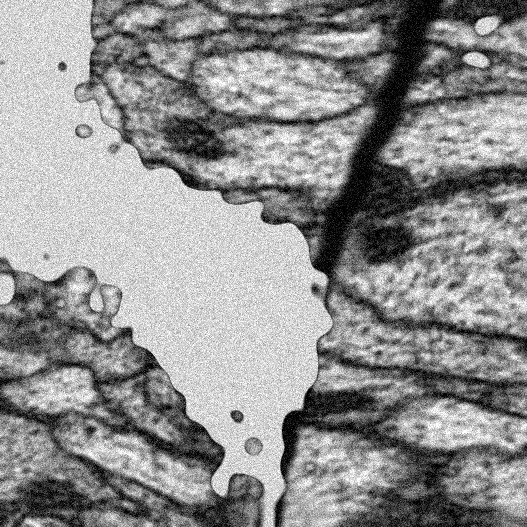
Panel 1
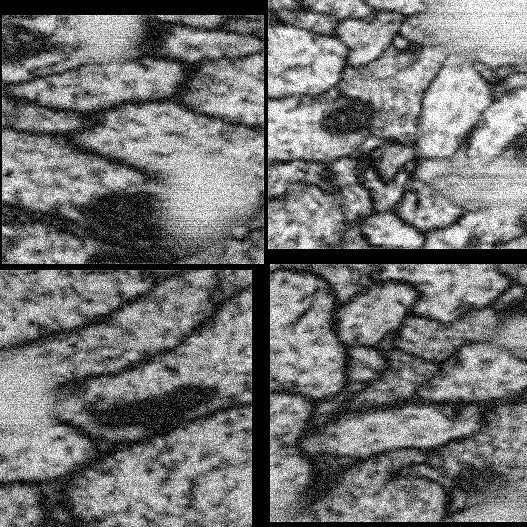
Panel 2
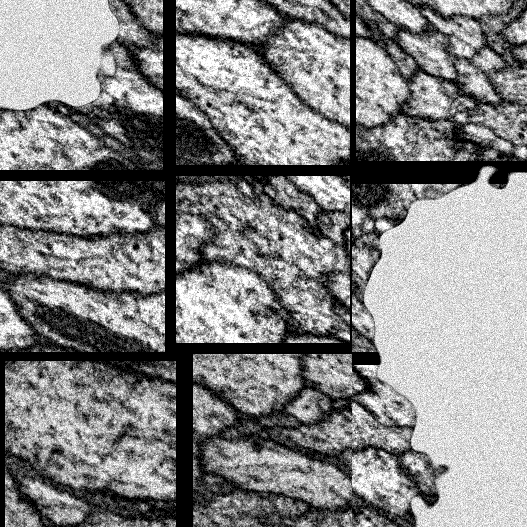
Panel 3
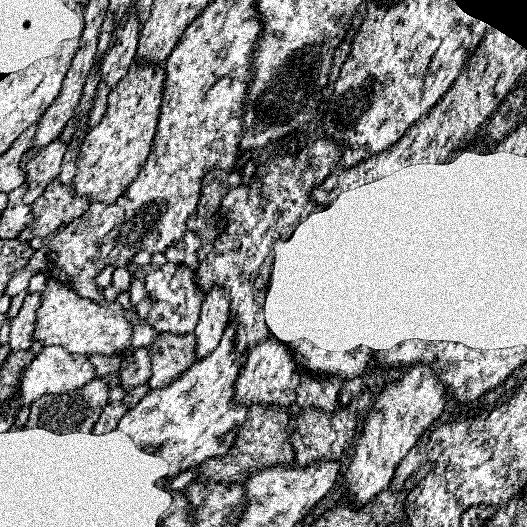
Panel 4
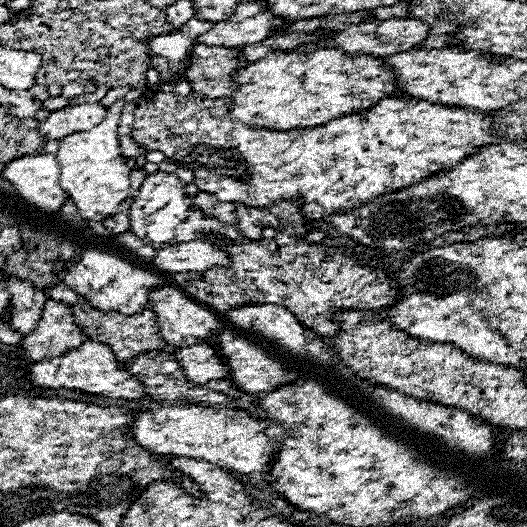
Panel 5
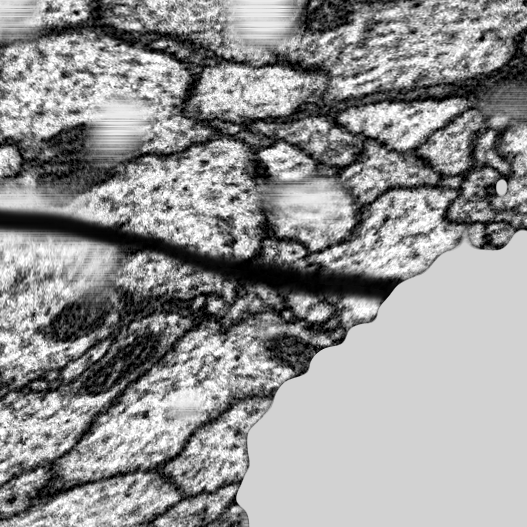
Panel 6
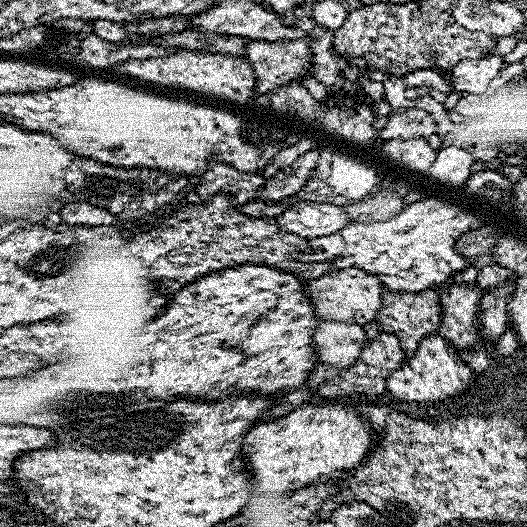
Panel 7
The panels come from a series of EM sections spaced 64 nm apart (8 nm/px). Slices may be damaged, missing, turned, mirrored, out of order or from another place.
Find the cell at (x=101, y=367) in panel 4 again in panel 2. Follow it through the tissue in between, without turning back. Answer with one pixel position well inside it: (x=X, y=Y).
(x=459, y=161)

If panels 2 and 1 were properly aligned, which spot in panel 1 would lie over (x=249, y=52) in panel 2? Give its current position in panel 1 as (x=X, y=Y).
(x=302, y=51)

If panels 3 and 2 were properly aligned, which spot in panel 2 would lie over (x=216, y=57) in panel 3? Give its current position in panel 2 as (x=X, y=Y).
(x=125, y=120)

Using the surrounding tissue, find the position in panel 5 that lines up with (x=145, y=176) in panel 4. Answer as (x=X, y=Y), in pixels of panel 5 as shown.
(x=259, y=139)

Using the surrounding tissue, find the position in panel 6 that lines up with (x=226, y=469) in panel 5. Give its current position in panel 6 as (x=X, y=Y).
(x=245, y=65)

